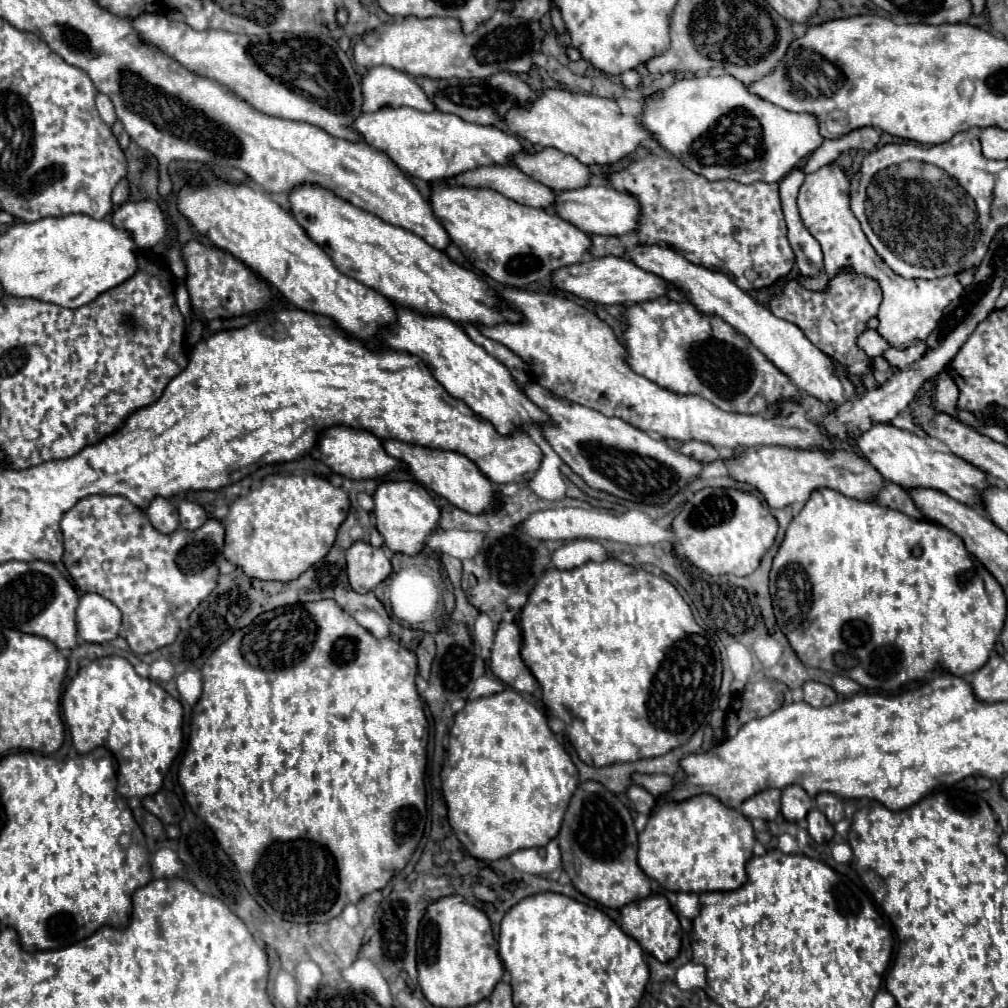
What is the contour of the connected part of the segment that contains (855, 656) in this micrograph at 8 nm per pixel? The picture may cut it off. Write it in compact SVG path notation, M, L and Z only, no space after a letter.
M819 488L811 494L805 508L791 520L785 540L783 540L777 556L773 558L769 586L771 586L771 598L773 598L777 624L781 626L781 630L789 638L791 648L795 650L795 654L799 656L799 660L805 666L821 668L829 674L839 674L839 676L851 678L865 688L891 692L891 690L897 690L899 686L907 684L907 682L903 682L903 670L907 674L905 680L919 680L927 672L931 672L935 666L941 666L955 676L967 676L985 666L985 662L995 646L995 640L1003 628L1003 622L1005 622L1005 594L993 576L987 574L987 584L985 584L985 580L977 574L977 570L969 572L973 568L975 568L975 562L969 556L969 552L965 550L963 540L957 534L953 534L951 530L947 530L945 526L929 522L929 520L909 518L903 512L891 510L877 502L859 502L859 500L847 498L841 492L835 492L831 488Z

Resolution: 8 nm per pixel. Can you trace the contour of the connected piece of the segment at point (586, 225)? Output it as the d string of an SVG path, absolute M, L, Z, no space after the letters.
M587 184L583 188L575 188L575 190L555 192L553 212L583 232L603 234L603 236L621 236L621 234L635 232L637 216L639 216L639 204L631 194L617 192L615 188L609 188L609 186Z

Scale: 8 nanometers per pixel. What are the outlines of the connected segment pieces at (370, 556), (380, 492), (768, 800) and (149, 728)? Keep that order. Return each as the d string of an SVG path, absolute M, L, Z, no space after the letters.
M355 542L347 552L347 574L351 588L359 594L367 594L391 574L391 562L385 556L383 548L375 548L369 542Z
M383 482L373 494L375 518L385 546L393 552L415 556L423 550L429 534L439 526L439 508L431 494L417 482Z
M767 788L751 798L747 798L739 810L747 816L747 818L763 818L763 820L773 820L779 814L779 798L781 798L781 790L779 788Z
M107 656L93 660L89 666L81 668L79 674L71 680L63 694L63 716L69 724L73 746L79 754L91 752L93 746L105 746L113 752L119 762L119 776L117 776L117 792L125 798L145 798L153 796L161 790L163 776L171 768L171 762L177 758L183 734L181 734L181 720L183 708L179 700L169 696L159 684L141 678L133 666L121 656Z

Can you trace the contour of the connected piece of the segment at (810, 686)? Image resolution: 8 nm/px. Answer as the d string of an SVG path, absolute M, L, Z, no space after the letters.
M805 682L803 700L811 706L831 706L833 702L837 702L837 692L821 682Z

